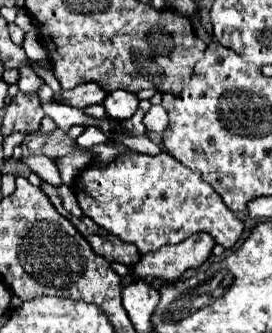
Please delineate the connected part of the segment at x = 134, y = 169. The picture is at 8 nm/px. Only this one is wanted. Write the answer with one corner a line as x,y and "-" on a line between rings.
126,152
106,170
84,170
74,180
74,194
86,216
120,240
136,244
142,256
196,232
208,232
218,244
232,248
244,232
244,222
228,210
200,172
192,172
166,152
158,156

